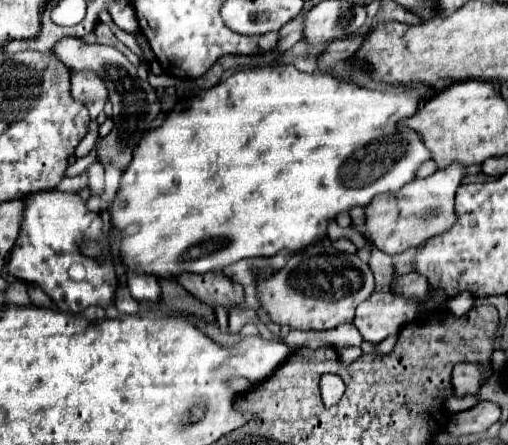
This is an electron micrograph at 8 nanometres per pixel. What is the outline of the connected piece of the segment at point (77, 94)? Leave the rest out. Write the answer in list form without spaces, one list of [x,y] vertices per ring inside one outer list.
[[[73,72],[71,74],[71,94],[75,100],[89,104],[95,100],[107,100],[107,88],[93,72]]]

